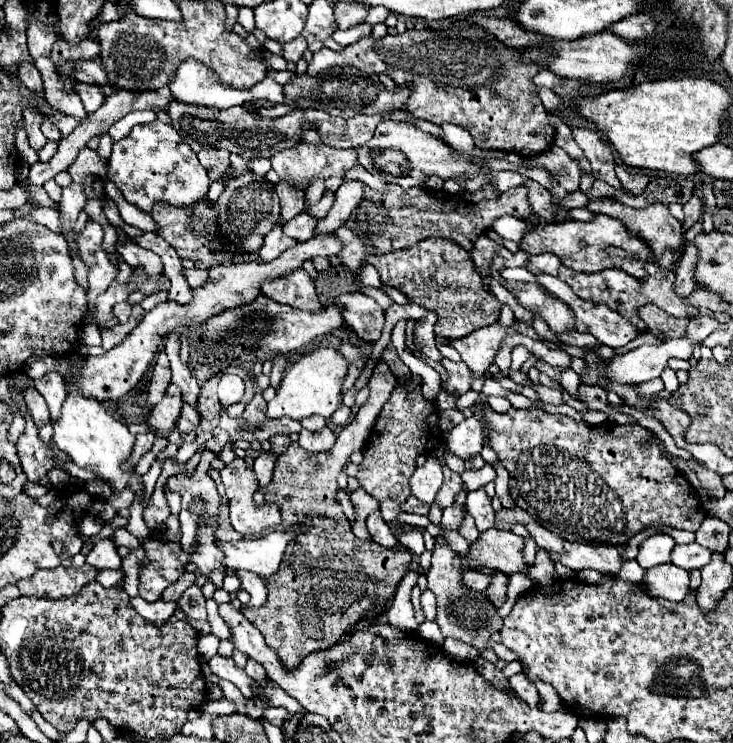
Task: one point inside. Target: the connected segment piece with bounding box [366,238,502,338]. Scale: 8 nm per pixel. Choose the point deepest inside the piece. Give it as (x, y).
(437, 274)

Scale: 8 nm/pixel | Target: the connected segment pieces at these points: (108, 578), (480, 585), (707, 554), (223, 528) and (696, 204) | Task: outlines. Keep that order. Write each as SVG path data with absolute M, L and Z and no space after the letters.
M118 568L118 570L100 570L98 576L96 576L96 582L100 582L102 586L114 586L122 580L124 580L124 570L122 568Z
M468 570L462 574L462 584L466 584L466 588L474 590L474 592L484 592L490 584L492 576L484 574L482 570Z
M696 542L692 544L676 544L672 552L672 564L684 570L700 570L712 560L712 552Z
M224 510L218 512L218 516L216 516L216 538L224 540L224 542L236 540L236 532L228 522L228 512L224 512Z
M692 196L686 204L684 204L684 222L682 222L682 228L688 230L692 228L702 216L702 200L698 196Z

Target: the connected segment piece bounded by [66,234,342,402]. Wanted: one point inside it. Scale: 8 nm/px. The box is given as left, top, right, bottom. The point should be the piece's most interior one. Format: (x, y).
(108, 377)

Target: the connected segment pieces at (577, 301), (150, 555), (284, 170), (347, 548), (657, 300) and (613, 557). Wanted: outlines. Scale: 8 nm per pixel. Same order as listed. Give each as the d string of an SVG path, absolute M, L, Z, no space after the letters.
M538 274L536 278L548 292L552 292L558 298L564 298L564 302L570 304L578 320L578 324L574 324L576 332L588 332L610 348L626 346L640 334L638 328L634 328L626 318L622 318L618 312L610 310L608 306L578 298L572 292L572 288L566 288L566 284L556 276Z
M150 536L142 542L142 548L146 552L146 564L140 570L140 596L148 602L156 602L162 592L174 584L188 564L188 556L194 554L196 546L186 552L180 546L180 538L162 542L156 536Z
M300 142L294 148L282 150L276 156L272 156L270 162L272 162L272 168L276 170L276 174L280 176L280 180L292 184L294 188L306 190L314 178L316 180L326 180L326 178L332 178L332 176L344 176L344 172L348 168L352 168L352 166L358 164L356 156L358 156L356 150L336 150L336 148L324 146L324 144L306 144L306 142Z
M378 362L372 372L370 384L368 384L370 398L360 406L354 420L350 424L346 424L344 430L340 430L334 448L324 454L310 454L298 442L292 442L288 446L288 450L278 458L272 482L268 486L258 486L258 492L262 492L266 500L276 502L282 508L284 526L280 526L280 528L290 528L294 524L300 524L302 516L314 516L314 524L310 526L310 532L302 532L302 536L298 536L298 540L294 540L294 544L290 544L290 548L286 548L286 556L282 558L280 570L274 576L264 578L264 584L268 588L266 604L262 604L260 608L250 608L250 610L242 612L264 634L266 644L274 652L278 652L282 664L286 664L288 668L298 666L300 660L312 652L326 650L326 648L338 644L358 624L358 618L376 606L374 602L382 602L382 600L388 602L394 596L398 582L404 578L404 574L410 568L412 554L408 550L394 552L394 550L386 550L386 548L378 546L376 542L358 540L352 534L350 522L334 498L338 492L336 476L344 469L344 464L348 462L350 454L354 450L364 448L370 428L374 426L374 420L378 418L378 412L382 410L382 406L388 402L396 384L398 384L398 378L392 376L392 372L388 370L388 366L384 362Z
M654 262L646 264L646 272L648 272L648 276L644 280L640 280L642 296L646 296L652 304L666 310L668 314L672 314L676 318L684 318L686 310L688 310L688 302L686 302L686 298L676 296L672 290L674 272L670 272L670 276L666 276L658 270L658 266Z
M564 542L564 552L548 552L552 562L560 562L566 568L572 570L584 570L592 568L598 572L608 572L608 574L618 574L622 566L622 548L620 546L588 546L588 544L570 544Z

